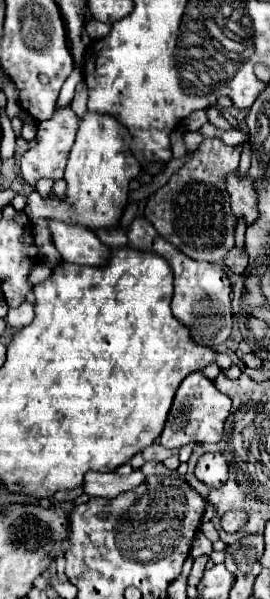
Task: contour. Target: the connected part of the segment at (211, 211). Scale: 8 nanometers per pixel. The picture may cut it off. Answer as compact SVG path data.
M205 139L189 161L171 175L171 179L157 189L145 207L145 217L153 223L157 233L181 249L187 257L221 265L235 245L237 219L231 209L225 177L239 167L243 145L227 145L221 139Z

